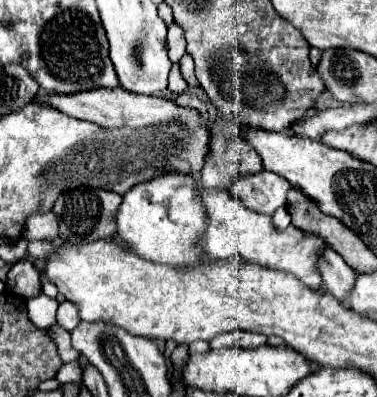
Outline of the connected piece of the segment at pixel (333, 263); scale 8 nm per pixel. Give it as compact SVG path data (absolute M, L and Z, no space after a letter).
M330 246L320 256L318 268L324 278L324 288L330 290L340 302L348 306L348 294L356 282L356 272L348 268L348 264L340 258L340 254L336 254Z

